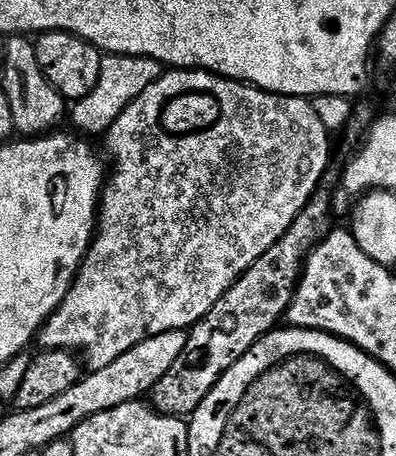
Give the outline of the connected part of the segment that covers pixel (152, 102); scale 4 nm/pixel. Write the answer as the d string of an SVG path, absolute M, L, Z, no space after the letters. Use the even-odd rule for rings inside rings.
M168 70L158 77L152 85L147 86L142 94L136 98L122 112L106 133L108 140L108 160L110 171L106 176L106 183L100 194L98 205L98 223L94 228L91 244L88 245L88 253L84 255L84 261L80 269L76 271L74 282L62 298L58 310L44 324L40 330L38 344L44 350L63 350L82 357L82 364L88 372L102 370L102 366L110 366L114 358L122 358L126 350L134 350L138 342L146 342L146 338L154 338L154 334L166 334L170 330L188 330L197 324L230 290L230 286L245 272L270 246L274 246L284 235L286 230L296 220L299 214L316 195L321 187L320 179L328 168L328 155L332 152L332 144L328 141L330 128L322 124L318 115L314 112L311 99L302 96L280 96L276 92L266 92L262 88L253 88L251 84L239 80L227 80L225 76L218 76L214 72L202 72L199 70ZM202 82L206 90L212 90L218 96L218 114L216 120L204 128L188 130L188 132L172 132L166 122L164 114L168 106L186 94L194 94L196 90L200 94Z

